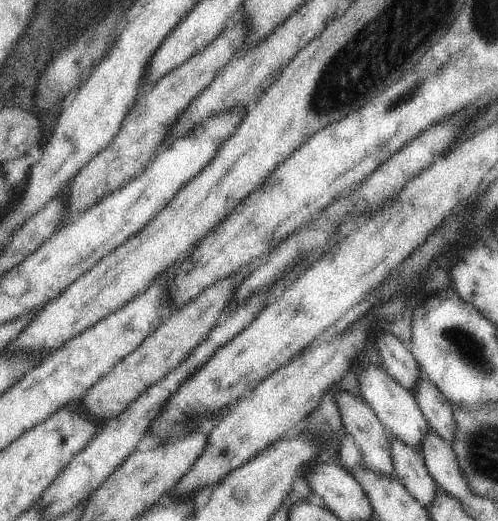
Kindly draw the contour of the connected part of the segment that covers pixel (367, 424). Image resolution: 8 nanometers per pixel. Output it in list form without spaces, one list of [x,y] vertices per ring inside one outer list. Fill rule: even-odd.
[[[339,391],[335,395],[335,402],[341,413],[341,422],[345,433],[353,437],[355,447],[363,455],[363,465],[373,469],[379,475],[385,477],[395,477],[395,467],[391,461],[391,443],[389,443],[389,433],[386,427],[379,421],[372,407],[362,398],[361,394],[352,394],[350,391]]]

